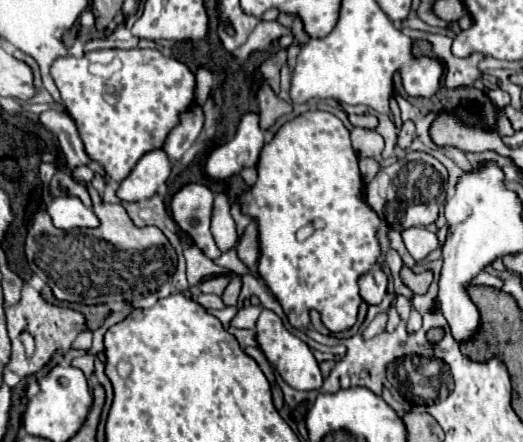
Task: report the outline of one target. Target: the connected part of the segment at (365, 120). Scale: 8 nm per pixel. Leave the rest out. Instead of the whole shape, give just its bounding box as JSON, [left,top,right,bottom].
[348,114,378,128]

